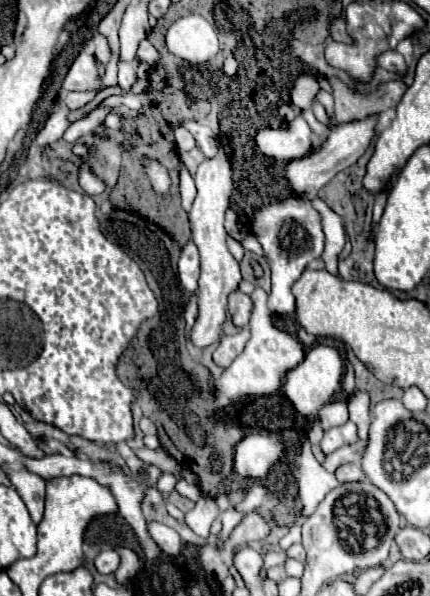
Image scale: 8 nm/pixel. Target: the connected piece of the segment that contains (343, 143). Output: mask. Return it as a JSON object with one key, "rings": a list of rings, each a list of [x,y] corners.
{"rings":[[[371,114],[363,120],[351,120],[347,124],[341,124],[339,128],[333,128],[327,136],[327,142],[321,144],[319,150],[313,150],[309,156],[303,156],[299,160],[291,160],[287,166],[285,166],[285,176],[291,184],[291,188],[301,194],[301,196],[307,196],[307,198],[315,198],[317,192],[341,170],[353,166],[363,154],[365,150],[369,148],[373,136],[375,136],[375,126],[377,126],[377,120],[379,120],[379,114]]]}

